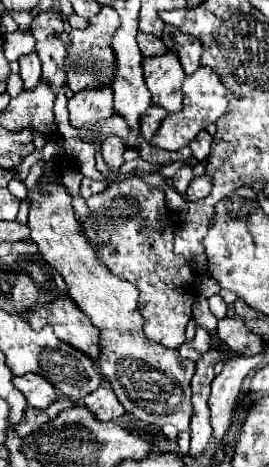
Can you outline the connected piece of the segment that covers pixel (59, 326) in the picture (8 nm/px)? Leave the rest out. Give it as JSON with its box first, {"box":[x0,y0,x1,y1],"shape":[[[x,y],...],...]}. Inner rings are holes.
{"box":[26,296,100,360],"shape":[[[60,296],[50,304],[40,304],[26,314],[34,330],[42,330],[46,324],[54,326],[54,334],[68,346],[88,354],[92,360],[100,356],[98,330],[90,318],[68,296]]]}

